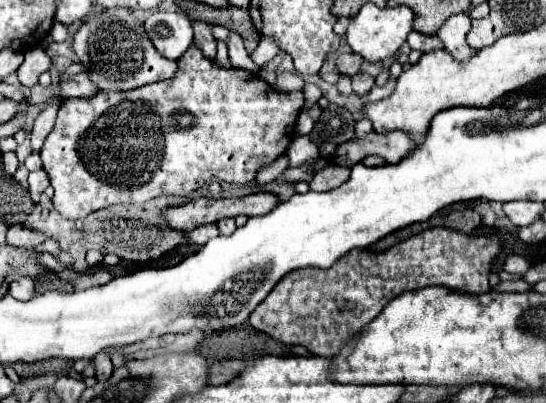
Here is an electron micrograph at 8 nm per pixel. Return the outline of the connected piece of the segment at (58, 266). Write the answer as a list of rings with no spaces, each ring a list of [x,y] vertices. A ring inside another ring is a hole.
[[[45,253],[45,255],[41,255],[41,259],[39,259],[39,263],[41,265],[45,265],[49,271],[53,271],[53,273],[61,273],[63,269],[73,269],[71,265],[63,265],[63,263],[59,263],[53,255],[49,255],[49,253]]]

